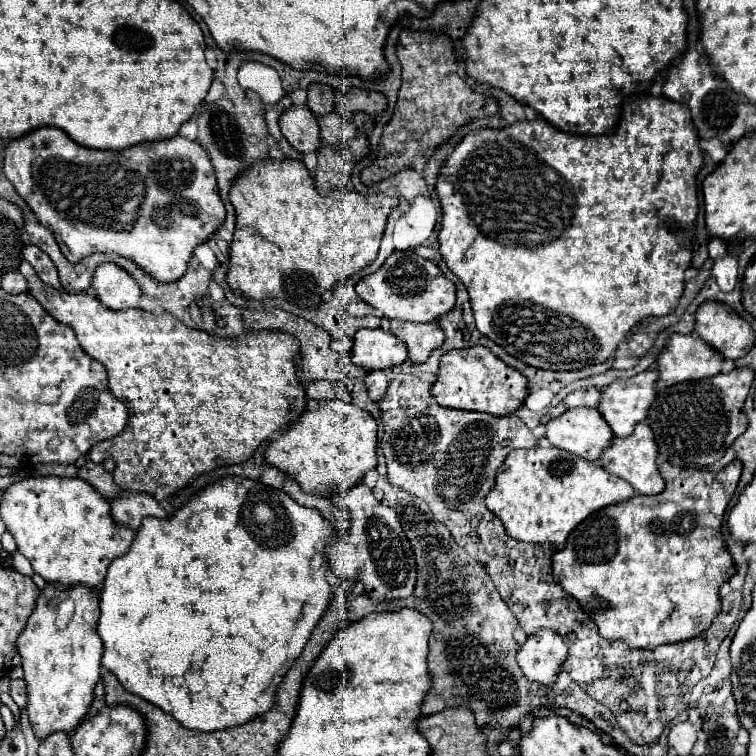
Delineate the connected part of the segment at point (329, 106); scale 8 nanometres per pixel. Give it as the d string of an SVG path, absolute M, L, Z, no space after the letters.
M312 85L308 89L308 103L310 111L318 117L326 117L328 113L334 111L336 107L336 101L334 101L334 93L330 87L326 85Z

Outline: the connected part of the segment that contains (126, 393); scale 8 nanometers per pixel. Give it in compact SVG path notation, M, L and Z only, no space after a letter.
M22 261L20 265L20 273L26 277L28 281L28 293L34 295L34 299L60 323L64 325L70 325L74 331L76 331L76 337L82 345L82 349L98 359L100 363L104 363L106 371L108 371L108 389L114 393L116 399L120 399L124 405L128 405L128 409L134 413L134 415L128 415L128 423L124 427L122 433L118 433L116 437L104 441L104 443L98 443L94 445L94 449L90 449L88 453L88 459L94 461L94 463L102 463L106 457L112 457L116 461L116 469L114 469L114 481L120 483L122 489L126 491L132 491L132 493L148 493L152 495L156 501L164 501L168 499L170 495L182 491L184 487L188 487L194 479L198 479L200 475L204 473L210 473L212 469L216 467L222 467L222 465L236 465L236 463L244 463L248 461L254 451L270 437L274 435L276 431L282 431L284 425L288 427L292 421L298 421L302 409L306 407L306 389L302 387L298 375L296 375L296 359L302 355L300 351L300 343L290 337L288 333L246 333L246 337L236 337L236 347L234 347L234 339L218 339L218 337L210 337L208 333L198 333L198 329L186 329L186 325L182 325L178 319L170 317L170 313L160 313L160 315L154 315L150 311L142 311L142 309L128 309L128 311L110 311L106 309L94 295L88 295L88 293L66 293L66 291L58 291L58 289L52 289L48 285L44 285L36 271L32 269L30 263Z

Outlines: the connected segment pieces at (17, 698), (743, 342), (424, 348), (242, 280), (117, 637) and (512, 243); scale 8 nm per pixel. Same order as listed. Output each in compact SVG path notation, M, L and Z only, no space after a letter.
M12 679L10 681L10 695L14 699L14 703L24 709L26 707L26 683L22 679Z
M706 301L698 307L696 333L726 359L740 359L754 345L750 323L720 301Z
M402 323L394 333L406 343L412 363L424 363L430 353L444 343L444 333L436 323Z
M290 159L258 161L250 173L242 173L242 177L234 181L230 203L236 209L236 231L230 245L228 269L230 289L238 289L248 299L264 301L276 297L304 309L318 309L326 291L334 289L334 285L358 273L376 259L386 221L392 209L398 207L396 197L366 197L340 189L322 197L318 195L314 179L304 163Z
M226 477L214 485L208 485L204 491L192 497L170 519L148 517L146 521L142 521L142 529L138 529L130 551L108 565L106 579L100 593L100 621L98 621L98 635L104 645L102 667L114 673L126 691L170 713L186 729L218 731L218 729L242 725L270 711L274 707L276 689L282 683L282 677L292 667L292 663L300 657L310 633L324 617L328 603L332 599L334 587L328 583L328 571L330 571L328 545L336 543L334 529L316 509L306 509L298 505L294 499L290 499L286 493L282 491L278 493L280 493L280 503L278 503L280 515L276 517L276 523L260 525L256 521L250 521L248 509L244 509L250 505L250 481L242 477Z
M636 95L630 97L622 107L622 119L616 131L608 135L570 135L552 127L544 119L518 121L506 129L480 129L468 133L462 143L452 151L450 159L442 167L438 177L438 197L442 203L442 227L440 227L440 253L454 275L464 281L476 327L488 339L498 343L506 353L520 359L522 363L536 369L550 371L576 371L594 363L608 361L618 343L646 317L664 317L672 313L682 297L686 285L686 269L692 265L694 223L698 215L698 191L696 175L704 167L704 153L700 149L690 111L686 105L670 101L666 97Z

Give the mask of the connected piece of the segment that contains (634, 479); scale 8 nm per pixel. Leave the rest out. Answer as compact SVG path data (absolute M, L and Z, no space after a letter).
M642 421L636 425L636 429L630 437L616 437L614 443L610 445L610 449L606 449L606 453L602 453L602 457L596 463L600 467L604 467L606 471L626 479L640 495L658 495L664 491L664 479L658 471L656 457L658 457L658 445L656 445L654 433L648 427L648 423Z

